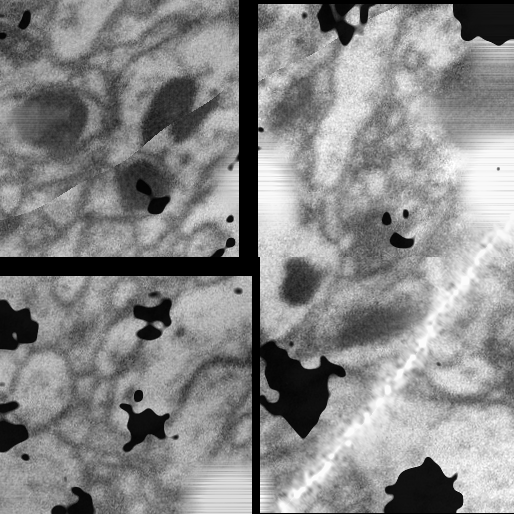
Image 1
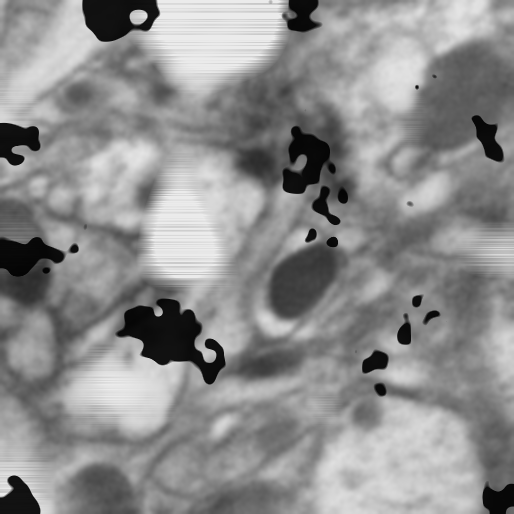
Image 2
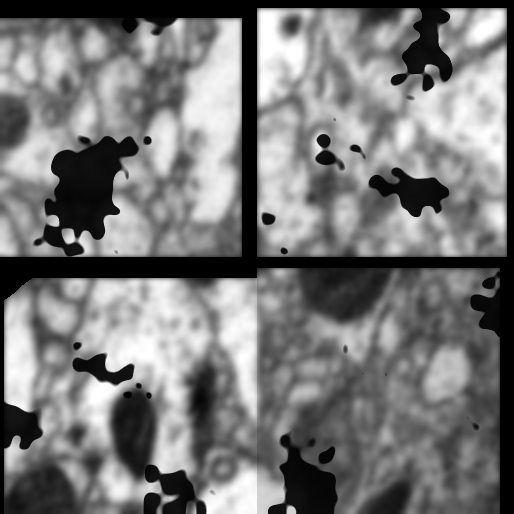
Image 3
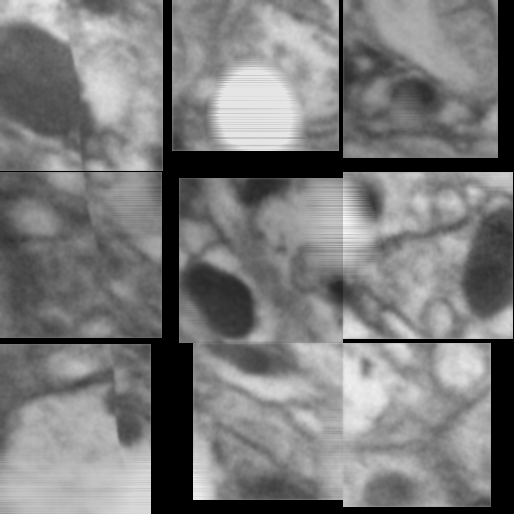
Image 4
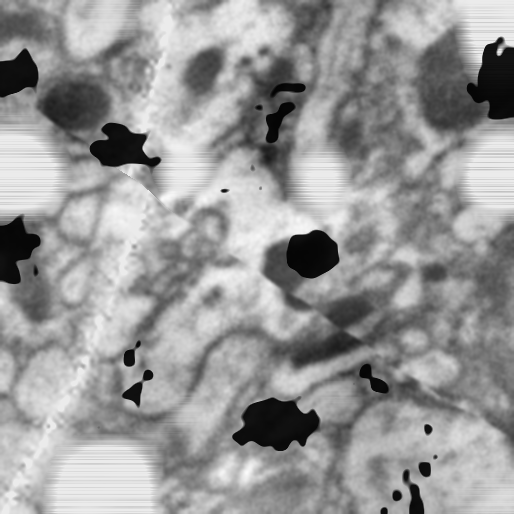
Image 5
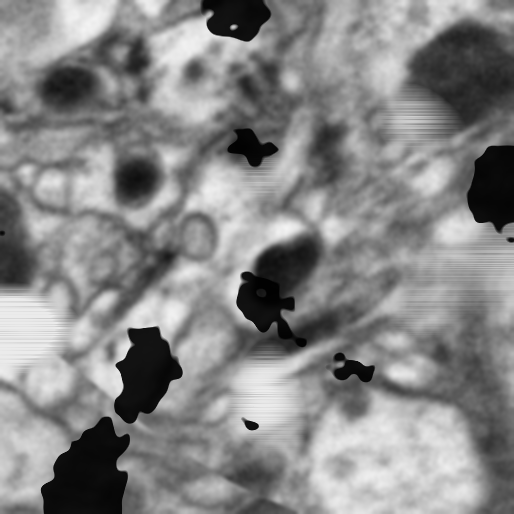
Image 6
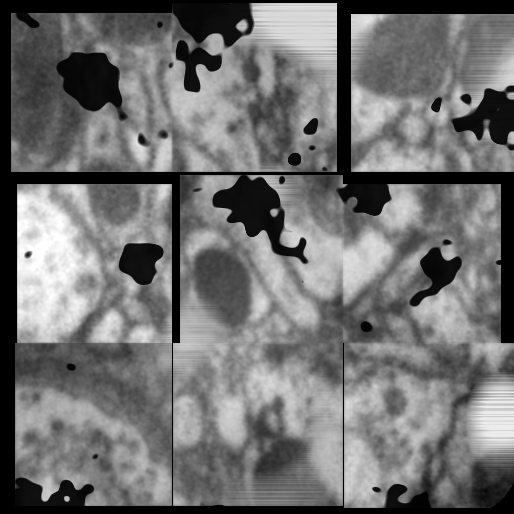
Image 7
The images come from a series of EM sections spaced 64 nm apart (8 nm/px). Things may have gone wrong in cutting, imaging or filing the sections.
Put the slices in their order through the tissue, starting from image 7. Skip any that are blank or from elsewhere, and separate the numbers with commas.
7, 2, 4, 6, 5, 1, 3

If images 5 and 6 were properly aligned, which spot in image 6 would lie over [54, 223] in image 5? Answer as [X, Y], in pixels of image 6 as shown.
[30, 195]

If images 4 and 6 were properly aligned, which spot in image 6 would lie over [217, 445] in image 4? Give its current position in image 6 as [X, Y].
[302, 436]

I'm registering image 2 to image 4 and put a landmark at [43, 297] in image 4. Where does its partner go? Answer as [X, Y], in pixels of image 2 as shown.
[458, 316]

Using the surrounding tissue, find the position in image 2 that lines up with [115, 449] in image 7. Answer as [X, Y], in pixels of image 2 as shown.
[509, 291]

